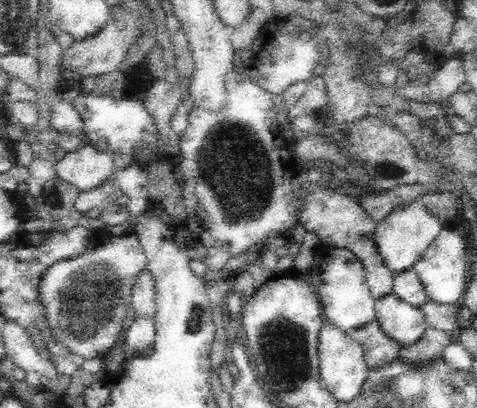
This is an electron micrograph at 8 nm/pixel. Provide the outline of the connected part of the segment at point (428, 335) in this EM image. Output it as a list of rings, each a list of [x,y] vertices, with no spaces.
[[[428,327],[428,330],[416,342],[401,347],[398,359],[412,364],[431,361],[441,357],[450,343],[449,332]]]

